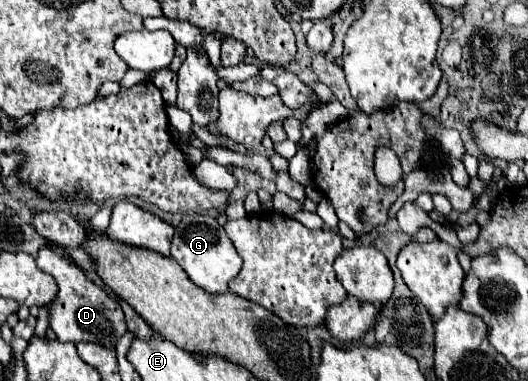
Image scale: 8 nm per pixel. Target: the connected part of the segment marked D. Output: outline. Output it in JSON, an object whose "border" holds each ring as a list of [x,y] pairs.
{"border":[[[41,247],[37,253],[37,265],[39,269],[47,271],[49,275],[55,277],[57,281],[57,295],[55,299],[45,305],[49,309],[49,327],[55,331],[59,341],[91,341],[91,343],[101,343],[107,347],[115,347],[117,339],[125,335],[125,317],[119,307],[119,303],[105,293],[99,285],[95,285],[77,265],[71,265],[67,259],[59,257],[55,251]]]}

